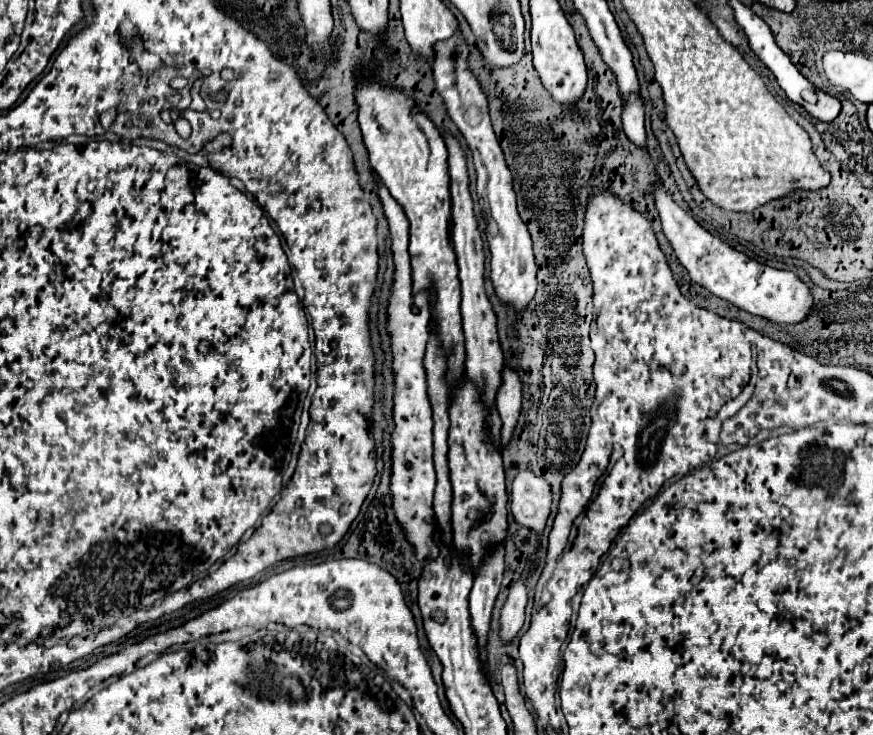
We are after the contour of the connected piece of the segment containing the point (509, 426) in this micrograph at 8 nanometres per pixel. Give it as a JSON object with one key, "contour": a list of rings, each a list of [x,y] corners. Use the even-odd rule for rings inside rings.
{"contour":[[[508,366],[504,368],[502,372],[502,388],[498,390],[498,396],[496,396],[496,406],[498,406],[498,412],[502,416],[502,444],[506,446],[510,436],[512,436],[512,430],[516,426],[516,420],[518,420],[518,414],[520,414],[520,406],[522,406],[522,384],[520,384],[520,378],[514,370],[510,370]]]}

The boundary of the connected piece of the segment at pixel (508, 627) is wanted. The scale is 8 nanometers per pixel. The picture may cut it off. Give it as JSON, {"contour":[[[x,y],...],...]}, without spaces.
{"contour":[[[516,582],[510,588],[510,594],[500,612],[500,638],[510,642],[524,626],[524,608],[526,608],[526,588],[522,582]]]}

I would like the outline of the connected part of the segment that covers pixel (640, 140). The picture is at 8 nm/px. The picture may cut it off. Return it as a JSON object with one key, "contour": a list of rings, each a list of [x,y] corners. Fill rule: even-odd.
{"contour":[[[626,96],[626,106],[622,112],[622,122],[624,122],[624,132],[626,136],[638,144],[646,146],[646,130],[644,130],[644,102],[638,96]]]}

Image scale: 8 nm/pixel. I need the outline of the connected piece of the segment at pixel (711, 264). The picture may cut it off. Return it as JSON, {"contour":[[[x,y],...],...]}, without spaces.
{"contour":[[[662,186],[656,190],[656,204],[658,204],[660,220],[662,220],[662,230],[664,230],[666,238],[670,240],[678,260],[688,270],[692,282],[704,286],[714,296],[732,302],[740,310],[746,310],[754,316],[768,318],[772,322],[794,324],[808,316],[808,312],[812,308],[812,294],[794,272],[760,264],[760,262],[748,258],[746,254],[730,248],[718,236],[714,236],[706,228],[702,228],[692,216],[688,216],[666,194],[666,190]]]}

